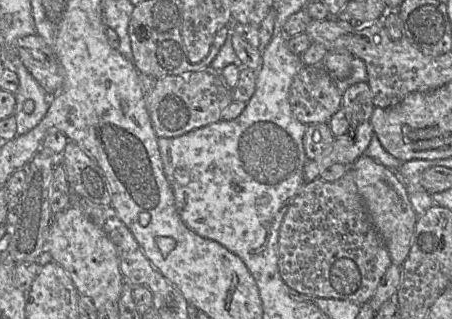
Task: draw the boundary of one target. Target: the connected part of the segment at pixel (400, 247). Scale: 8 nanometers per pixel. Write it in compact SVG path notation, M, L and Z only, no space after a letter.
M366 155L360 156L349 166L349 170L368 214L387 247L391 262L402 267L410 251L418 218L404 184L393 170Z

